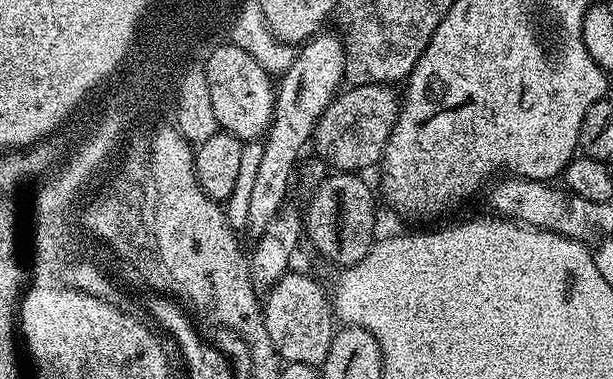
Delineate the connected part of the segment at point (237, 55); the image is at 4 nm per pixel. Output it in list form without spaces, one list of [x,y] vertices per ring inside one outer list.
[[[219,45],[211,49],[209,96],[213,98],[213,112],[224,132],[231,132],[239,140],[250,142],[266,137],[275,113],[276,85],[270,76],[241,46]]]

